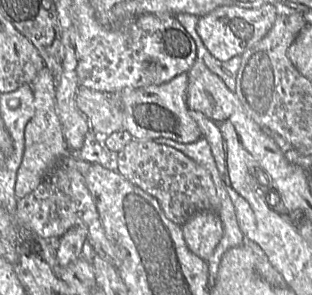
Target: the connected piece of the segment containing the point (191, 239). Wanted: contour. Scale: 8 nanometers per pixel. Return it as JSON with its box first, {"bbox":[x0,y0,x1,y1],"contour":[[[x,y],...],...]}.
{"bbox":[181,210,223,261],"contour":[[[211,210],[193,214],[181,228],[189,250],[204,261],[212,255],[223,235],[220,217]]]}

